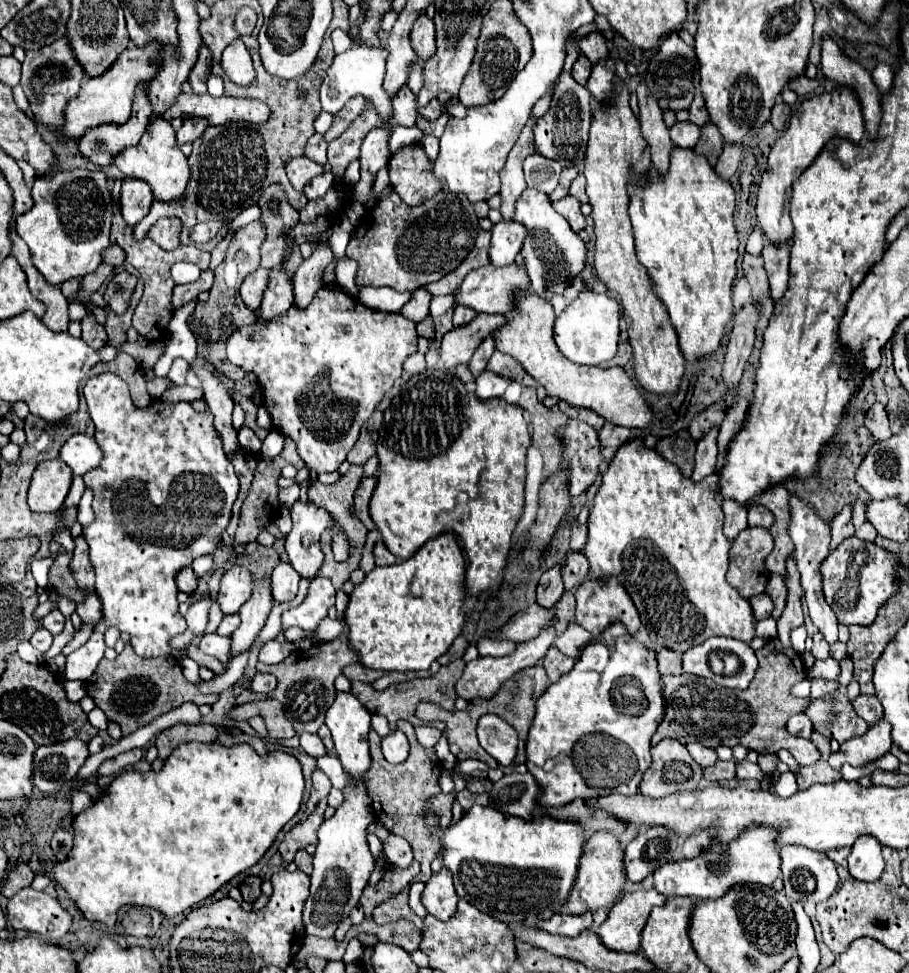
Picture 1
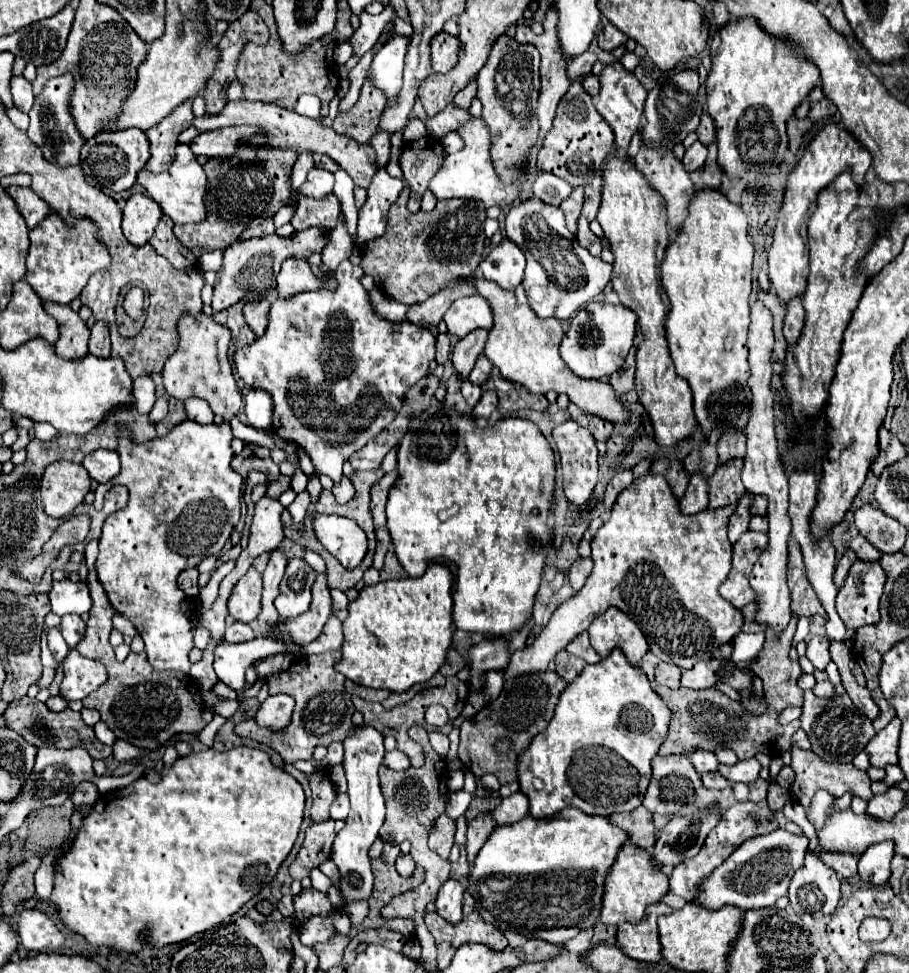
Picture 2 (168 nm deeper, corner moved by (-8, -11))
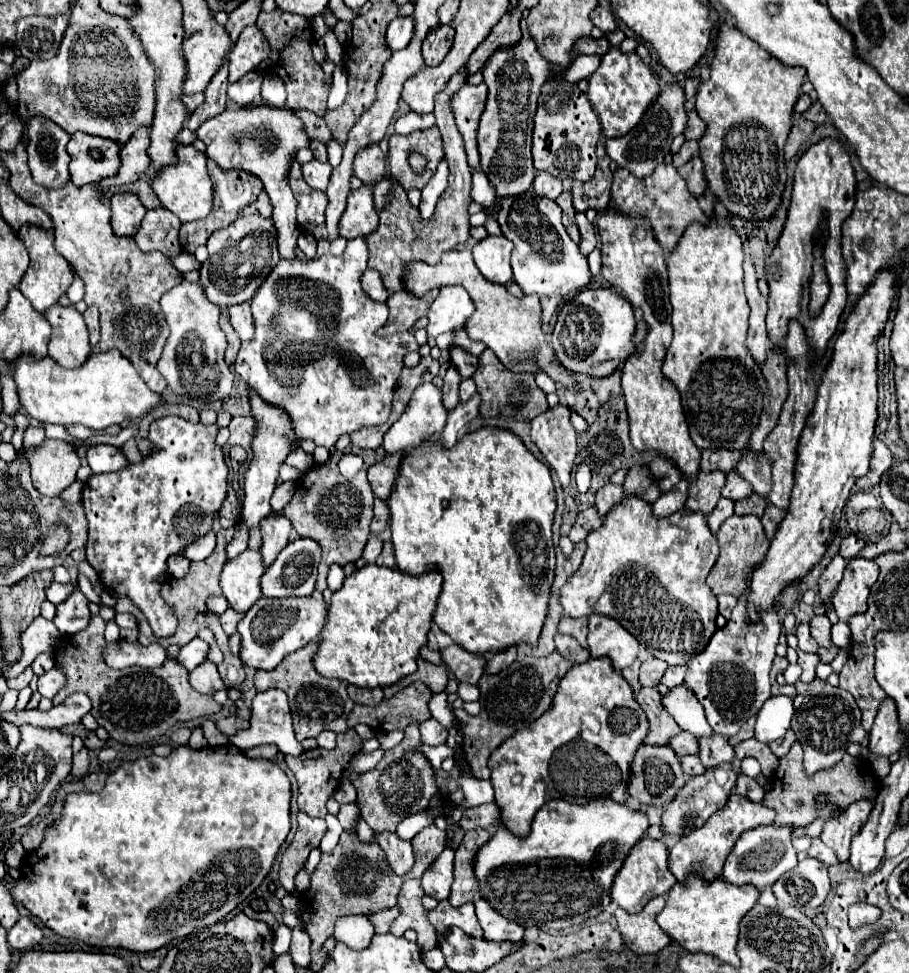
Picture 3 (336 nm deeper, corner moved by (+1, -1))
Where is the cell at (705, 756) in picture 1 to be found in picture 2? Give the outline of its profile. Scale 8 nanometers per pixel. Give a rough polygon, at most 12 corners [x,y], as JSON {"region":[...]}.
{"region":[[711,751],[691,755],[697,773],[717,771],[719,765]]}

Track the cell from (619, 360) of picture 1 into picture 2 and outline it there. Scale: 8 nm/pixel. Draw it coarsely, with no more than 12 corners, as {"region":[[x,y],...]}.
{"region":[[635,355],[613,373],[609,383],[619,397],[635,385]]}

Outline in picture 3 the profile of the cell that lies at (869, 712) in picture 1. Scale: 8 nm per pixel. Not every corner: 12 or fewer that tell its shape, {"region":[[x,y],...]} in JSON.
{"region":[[826,615],[810,621],[810,631],[816,643],[824,649],[834,647]]}

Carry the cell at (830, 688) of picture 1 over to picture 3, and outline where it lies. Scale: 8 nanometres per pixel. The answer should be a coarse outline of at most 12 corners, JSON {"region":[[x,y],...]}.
{"region":[[798,651],[798,665],[804,669],[800,681],[816,677],[816,653]]}

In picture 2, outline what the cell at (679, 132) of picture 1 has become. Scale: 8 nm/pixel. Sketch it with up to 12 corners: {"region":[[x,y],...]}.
{"region":[[697,141],[685,151],[683,165],[697,171],[705,163],[707,147]]}

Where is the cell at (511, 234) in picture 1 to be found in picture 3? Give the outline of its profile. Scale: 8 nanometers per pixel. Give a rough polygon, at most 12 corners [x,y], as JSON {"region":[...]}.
{"region":[[488,235],[472,249],[480,273],[506,285],[512,279],[512,241]]}

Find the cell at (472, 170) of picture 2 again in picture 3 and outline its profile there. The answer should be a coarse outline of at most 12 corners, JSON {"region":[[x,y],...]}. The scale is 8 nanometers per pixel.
{"region":[[448,161],[438,163],[436,173],[422,189],[418,209],[424,219],[434,213],[438,197],[448,185]]}

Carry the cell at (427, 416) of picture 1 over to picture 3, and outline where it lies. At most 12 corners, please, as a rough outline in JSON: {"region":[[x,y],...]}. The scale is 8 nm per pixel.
{"region":[[502,427],[404,451],[398,569],[482,655],[536,645],[556,491]]}

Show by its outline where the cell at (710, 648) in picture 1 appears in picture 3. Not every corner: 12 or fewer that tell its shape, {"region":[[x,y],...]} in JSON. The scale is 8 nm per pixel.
{"region":[[686,665],[668,667],[662,683],[666,687],[682,685]]}

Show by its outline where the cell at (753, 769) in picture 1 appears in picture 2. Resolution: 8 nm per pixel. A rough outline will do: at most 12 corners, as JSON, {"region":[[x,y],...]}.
{"region":[[755,759],[719,765],[731,783],[753,783],[761,765]]}

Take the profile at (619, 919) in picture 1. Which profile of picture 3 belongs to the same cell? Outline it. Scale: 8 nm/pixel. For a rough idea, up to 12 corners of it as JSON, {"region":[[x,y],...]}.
{"region":[[664,897],[630,915],[616,909],[618,931],[634,953],[658,953],[670,939],[656,915]]}

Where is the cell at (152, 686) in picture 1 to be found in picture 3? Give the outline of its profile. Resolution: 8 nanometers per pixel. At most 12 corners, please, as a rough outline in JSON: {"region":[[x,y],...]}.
{"region":[[100,615],[56,661],[92,715],[126,745],[222,709],[174,659],[108,669]]}

